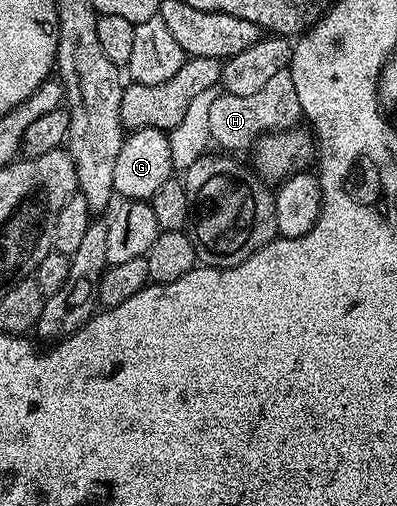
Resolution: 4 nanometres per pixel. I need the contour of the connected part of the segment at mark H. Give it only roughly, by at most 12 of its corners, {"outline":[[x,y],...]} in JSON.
{"outline":[[290,71],[257,94],[223,92],[209,134],[235,154],[302,120]]}

